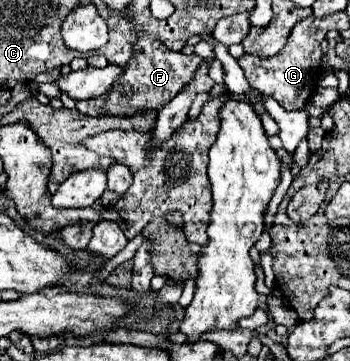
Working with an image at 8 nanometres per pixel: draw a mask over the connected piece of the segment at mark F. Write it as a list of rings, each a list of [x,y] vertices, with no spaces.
[[[150,37],[138,39],[138,49],[134,51],[134,57],[124,67],[122,79],[114,85],[114,89],[102,97],[96,99],[82,99],[76,103],[76,109],[84,115],[134,115],[142,111],[158,111],[162,109],[170,99],[178,95],[178,91],[192,79],[194,71],[198,69],[202,57],[198,55],[184,55],[170,51],[164,43]]]

